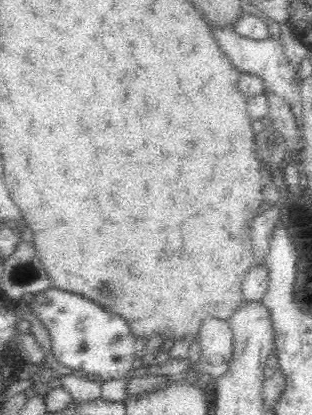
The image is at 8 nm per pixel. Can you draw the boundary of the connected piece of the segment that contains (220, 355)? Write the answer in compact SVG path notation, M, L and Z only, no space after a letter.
M209 317L201 321L198 343L201 345L201 355L197 362L197 374L199 370L209 373L217 378L223 375L227 369L229 357L231 357L231 329L228 322L217 317Z

